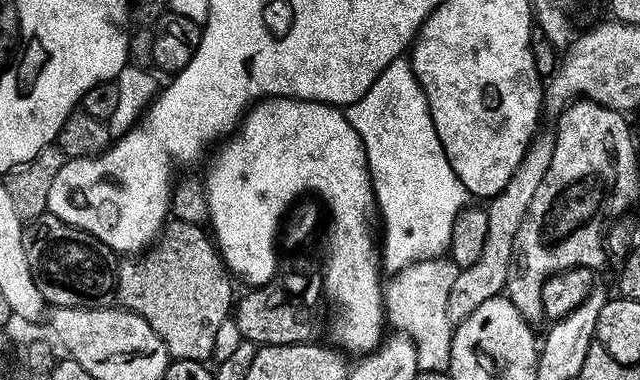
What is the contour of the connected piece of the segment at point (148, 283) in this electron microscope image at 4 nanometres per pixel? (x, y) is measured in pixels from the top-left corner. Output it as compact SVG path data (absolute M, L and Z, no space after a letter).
M167 220L156 240L141 255L122 259L116 265L116 301L121 308L140 315L163 340L164 347L176 361L209 362L214 355L216 330L228 320L236 300L230 286L232 274L222 261L211 234L202 225Z

